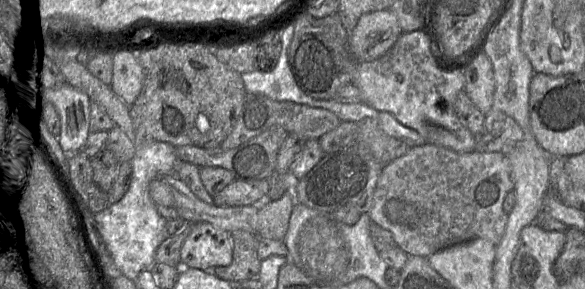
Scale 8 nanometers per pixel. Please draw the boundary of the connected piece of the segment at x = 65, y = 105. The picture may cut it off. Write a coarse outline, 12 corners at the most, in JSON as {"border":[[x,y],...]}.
{"border":[[67,83],[48,88],[61,120],[59,143],[80,152],[90,133],[90,97]]}

